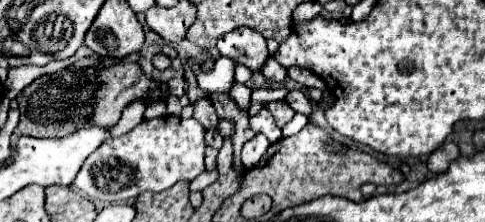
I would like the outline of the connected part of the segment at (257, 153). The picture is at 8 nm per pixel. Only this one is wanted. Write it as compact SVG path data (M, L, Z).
M254 135L242 149L242 163L246 169L252 169L262 155L266 153L266 149L270 147L270 141L266 139L266 135Z

